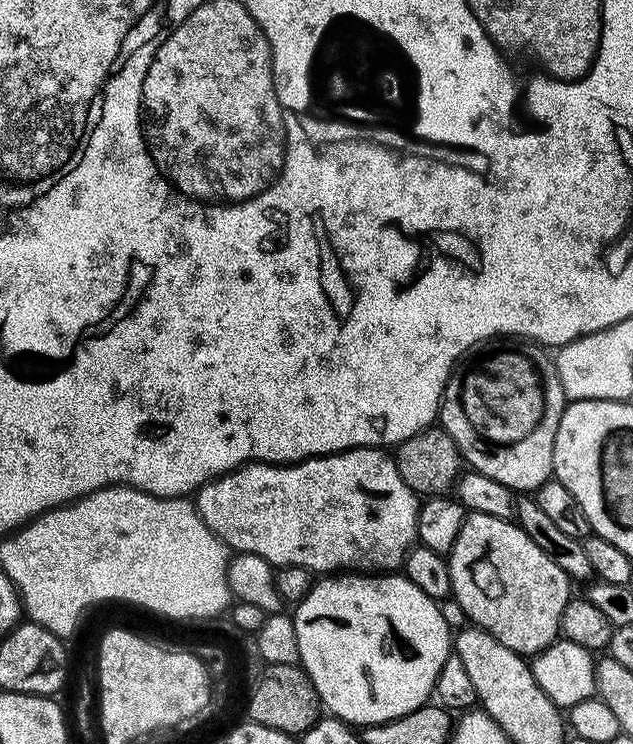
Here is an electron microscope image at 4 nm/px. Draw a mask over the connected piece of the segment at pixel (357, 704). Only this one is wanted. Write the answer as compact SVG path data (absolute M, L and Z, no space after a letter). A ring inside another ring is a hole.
M332 574L327 578L317 579L306 594L306 598L302 598L300 603L295 605L294 630L298 630L300 664L314 682L316 693L320 695L321 705L333 717L349 726L381 724L387 720L402 718L402 714L410 714L421 708L423 704L429 703L430 697L436 690L438 670L442 670L442 662L446 662L446 658L454 648L454 636L440 613L439 603L422 594L422 590L418 590L418 586L414 586L414 582L410 582L403 574Z

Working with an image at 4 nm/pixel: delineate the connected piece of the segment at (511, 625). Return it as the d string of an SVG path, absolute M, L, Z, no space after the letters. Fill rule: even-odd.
M468 512L446 559L450 570L451 597L462 606L467 619L475 627L489 632L502 642L502 646L525 658L531 658L556 643L560 636L562 610L566 610L566 602L574 596L573 585L568 575L532 541L530 534L520 529L519 523L481 512Z

